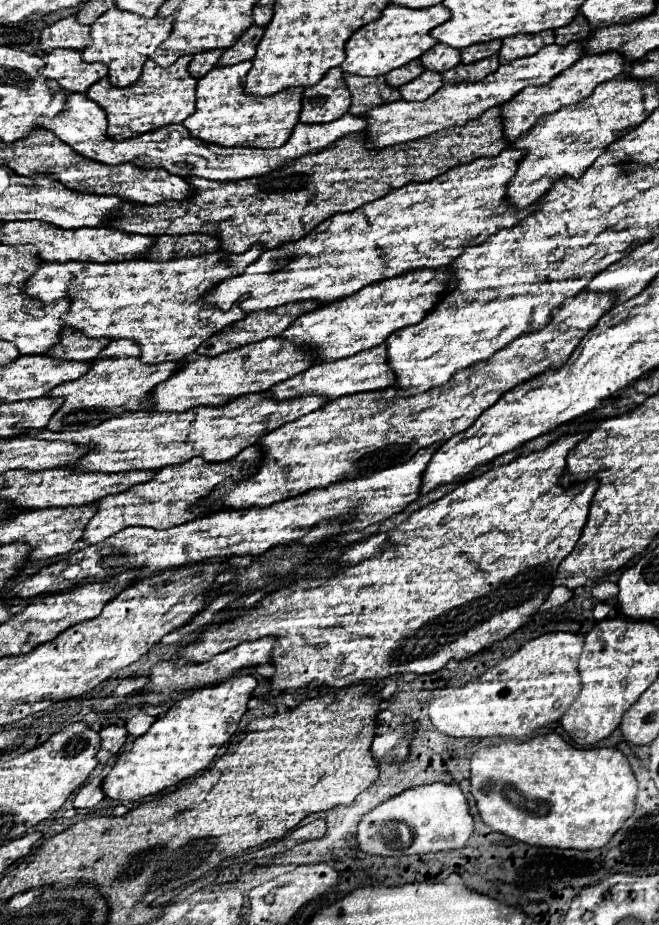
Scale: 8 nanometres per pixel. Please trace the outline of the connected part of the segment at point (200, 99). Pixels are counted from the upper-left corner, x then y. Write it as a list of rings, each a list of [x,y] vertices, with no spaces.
[[[250,62],[236,66],[212,68],[196,86],[196,112],[184,120],[184,128],[202,142],[216,146],[250,146],[250,148],[278,148],[282,146],[300,114],[300,100],[304,88],[288,88],[276,96],[254,98],[244,94],[244,76]]]

